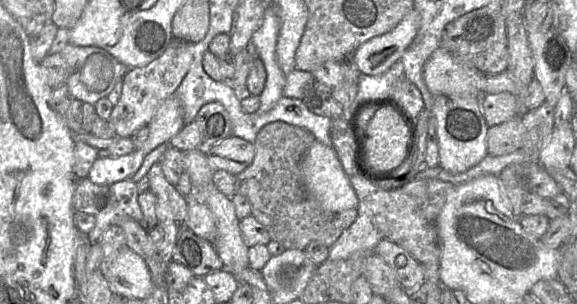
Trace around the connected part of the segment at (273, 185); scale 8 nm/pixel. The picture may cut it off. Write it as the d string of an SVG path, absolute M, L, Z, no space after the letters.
M284 121L269 123L259 131L253 142L255 148L253 161L236 175L236 193L247 198L251 207L251 215L267 229L270 238L281 243L285 249L305 250L311 242L319 242L331 247L340 234L357 218L357 209L331 213L321 208L308 195L303 182L301 164L314 141L314 135L305 128Z

